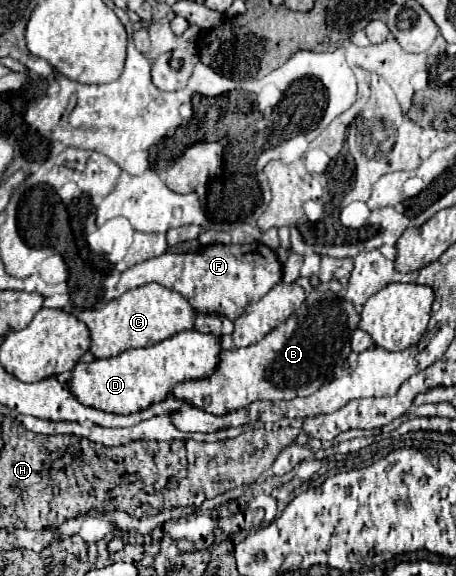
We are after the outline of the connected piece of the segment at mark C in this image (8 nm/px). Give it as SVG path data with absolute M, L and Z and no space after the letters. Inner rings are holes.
M147 283L137 289L125 291L121 297L109 301L99 309L89 309L75 313L91 331L91 353L97 359L115 357L127 349L151 347L167 337L181 331L191 331L195 321L195 311L177 291L165 289L157 283Z

